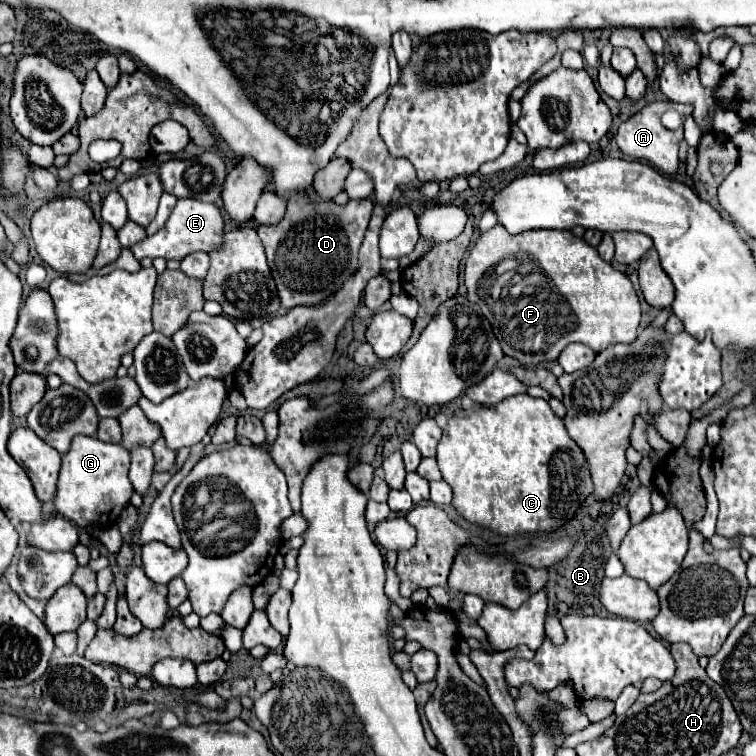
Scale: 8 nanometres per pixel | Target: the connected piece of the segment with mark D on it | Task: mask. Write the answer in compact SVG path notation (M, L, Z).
M295 194L283 220L275 226L259 226L259 238L267 252L267 262L275 278L283 308L315 306L333 296L357 268L357 252L371 220L375 202L369 198L349 200L345 206L335 202L313 202Z

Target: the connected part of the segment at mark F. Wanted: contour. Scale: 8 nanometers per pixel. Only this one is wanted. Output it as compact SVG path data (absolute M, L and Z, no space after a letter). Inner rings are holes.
M501 224L483 232L465 262L465 286L471 302L479 304L483 316L491 322L493 332L505 352L523 366L537 366L545 360L555 362L565 346L581 342L595 352L609 344L633 344L641 322L641 304L631 280L607 264L599 252L573 232L521 232L509 234Z

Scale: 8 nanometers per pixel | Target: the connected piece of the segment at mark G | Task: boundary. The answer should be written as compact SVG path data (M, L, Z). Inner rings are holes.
M75 436L71 450L63 454L63 464L59 472L57 496L55 496L55 510L73 524L85 528L89 524L99 522L97 526L113 526L121 510L129 504L133 494L133 484L129 480L129 452L119 444L101 442L95 436ZM105 506L105 512L99 508Z

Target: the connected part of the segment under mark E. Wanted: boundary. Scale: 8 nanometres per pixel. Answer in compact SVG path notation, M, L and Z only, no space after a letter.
M177 200L177 206L173 208L167 224L151 238L141 240L139 244L135 244L131 248L131 252L135 254L137 260L143 258L165 258L165 260L181 260L191 252L203 250L203 252L211 252L215 248L221 246L221 236L223 236L223 216L219 212L219 208L215 204L207 204L201 200Z

